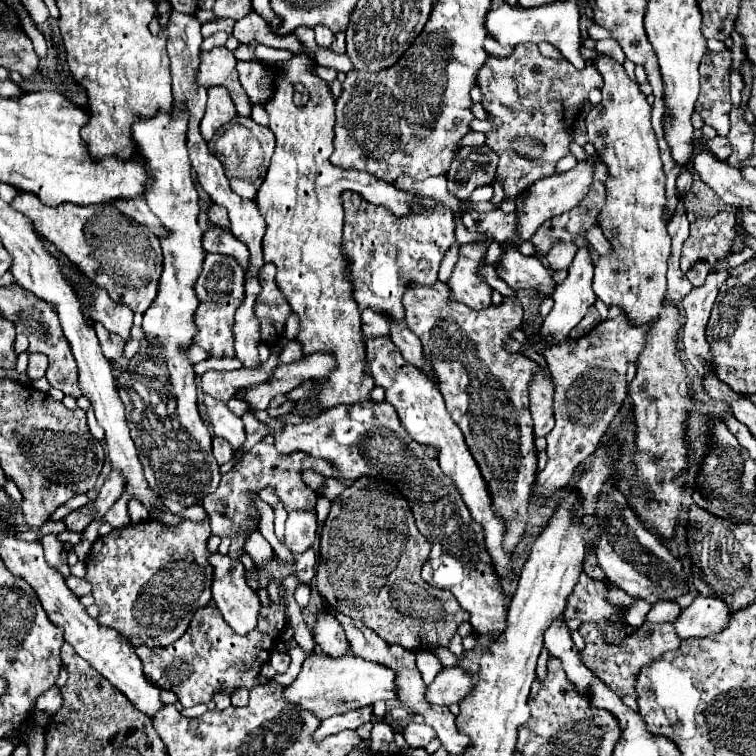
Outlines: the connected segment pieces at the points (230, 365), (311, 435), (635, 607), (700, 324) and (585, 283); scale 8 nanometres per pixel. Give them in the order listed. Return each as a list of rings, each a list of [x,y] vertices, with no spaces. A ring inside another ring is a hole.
[[[211,357],[203,363],[197,363],[195,365],[195,373],[201,377],[205,371],[209,369],[215,369],[215,371],[233,371],[233,369],[241,369],[243,363],[237,359],[237,357]]]
[[[369,401],[367,405],[353,407],[339,405],[317,417],[287,413],[277,417],[277,421],[283,425],[283,431],[273,433],[279,453],[303,451],[311,457],[325,459],[339,469],[343,481],[379,477],[395,483],[399,493],[409,501],[419,533],[431,543],[431,553],[421,569],[421,577],[433,587],[451,591],[461,607],[469,611],[469,623],[479,635],[497,637],[497,633],[505,629],[505,595],[485,549],[481,525],[473,521],[457,487],[439,469],[437,449],[413,441],[389,403]]]
[[[635,598],[633,605],[627,610],[624,621],[633,627],[640,627],[646,620],[646,615],[652,605],[641,598]]]
[[[709,273],[705,285],[693,289],[685,299],[685,327],[683,327],[683,349],[689,363],[697,369],[697,375],[703,379],[707,367],[717,373],[717,365],[711,357],[709,343],[705,341],[705,327],[713,307],[713,301],[719,293],[719,287],[725,283],[729,273]]]
[[[581,247],[581,249],[577,249],[577,253],[575,253],[575,259],[573,259],[573,263],[571,263],[571,267],[569,267],[567,279],[565,279],[561,285],[557,285],[557,289],[555,289],[555,293],[553,293],[555,305],[553,305],[551,313],[545,317],[545,321],[543,321],[543,325],[541,325],[541,331],[543,331],[545,337],[553,337],[555,343],[561,343],[561,341],[565,341],[565,339],[569,337],[569,331],[585,317],[587,309],[589,309],[589,307],[595,303],[595,299],[597,299],[597,295],[595,295],[593,289],[591,289],[591,279],[593,279],[591,251],[589,251],[587,247]]]

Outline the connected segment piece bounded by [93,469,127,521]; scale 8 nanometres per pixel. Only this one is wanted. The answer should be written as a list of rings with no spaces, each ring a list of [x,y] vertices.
[[[111,471],[109,473],[109,477],[107,477],[107,481],[103,483],[103,487],[101,487],[101,493],[99,493],[99,497],[93,501],[93,505],[95,505],[95,509],[97,509],[97,513],[95,513],[95,519],[99,521],[105,513],[107,513],[107,509],[121,497],[121,493],[123,493],[123,489],[125,489],[125,477],[121,475],[121,471]]]

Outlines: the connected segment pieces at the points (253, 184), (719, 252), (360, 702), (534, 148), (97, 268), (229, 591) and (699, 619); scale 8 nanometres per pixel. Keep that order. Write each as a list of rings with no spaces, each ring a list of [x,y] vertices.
[[[235,117],[229,125],[223,125],[213,137],[215,139],[209,141],[209,151],[215,153],[217,159],[221,161],[225,175],[229,177],[231,189],[245,199],[255,199],[273,155],[275,147],[273,131],[269,127],[257,125],[251,117]]]
[[[721,211],[711,219],[695,219],[691,223],[691,235],[683,243],[681,253],[681,271],[687,273],[695,261],[705,259],[707,255],[725,257],[733,249],[737,237],[737,217],[735,213]]]
[[[311,653],[297,679],[285,689],[283,697],[295,705],[301,705],[301,709],[307,709],[311,713],[317,713],[319,719],[345,713],[349,709],[359,709],[365,705],[371,705],[375,701],[389,701],[395,699],[395,673],[379,663],[365,661],[361,657],[321,657],[317,653]]]
[[[531,43],[517,45],[505,59],[487,57],[485,65],[477,71],[477,85],[483,93],[481,105],[489,115],[487,121],[493,123],[493,129],[485,133],[485,145],[499,155],[495,179],[503,183],[505,199],[513,199],[523,193],[533,181],[555,173],[555,163],[569,153],[569,145],[573,141],[573,121],[587,103],[589,91],[603,87],[603,77],[591,63],[583,71],[579,71],[569,65],[569,61],[547,59],[539,53],[537,45]]]
[[[19,193],[11,207],[29,217],[37,233],[65,253],[77,271],[103,287],[115,303],[123,303],[135,313],[143,313],[147,305],[153,303],[161,275],[161,245],[149,229],[129,221],[129,217],[121,217],[121,213],[107,203],[89,207],[62,203],[57,207],[45,207],[39,197]]]
[[[211,553],[207,557],[209,565],[213,567],[213,583],[211,583],[211,595],[213,601],[217,605],[217,609],[221,611],[225,623],[235,629],[235,633],[245,635],[249,631],[255,629],[257,625],[257,613],[259,613],[259,597],[249,589],[249,585],[245,583],[245,567],[231,559],[229,555],[221,555],[221,553]]]
[[[695,597],[695,601],[683,609],[681,617],[673,623],[681,639],[707,637],[719,633],[729,625],[729,615],[733,607],[719,597]]]

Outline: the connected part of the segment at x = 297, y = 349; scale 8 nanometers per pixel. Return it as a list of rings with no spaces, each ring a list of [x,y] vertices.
[[[289,341],[287,343],[287,347],[283,349],[283,353],[279,355],[279,365],[283,365],[283,363],[293,363],[293,361],[297,361],[301,357],[301,345],[299,345],[299,341]]]

